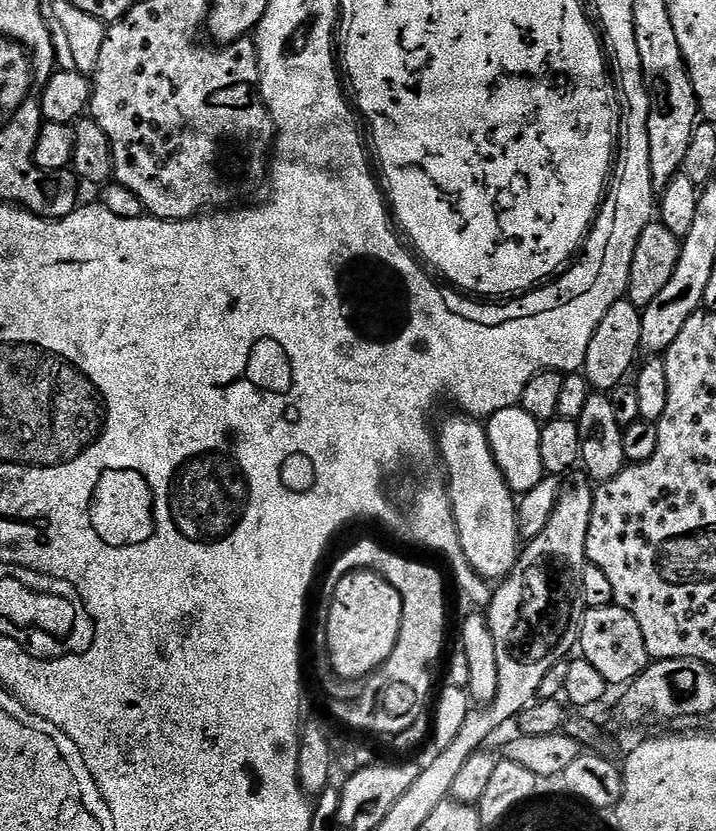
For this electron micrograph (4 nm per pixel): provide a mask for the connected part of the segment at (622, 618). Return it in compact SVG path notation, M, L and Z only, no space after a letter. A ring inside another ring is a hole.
M613 603L610 606L598 606L597 608L584 608L578 620L578 652L602 678L606 678L609 686L627 686L638 679L648 669L650 657L646 650L646 638L642 638L642 629L638 627L638 621L634 614L630 614L625 608L619 608Z

